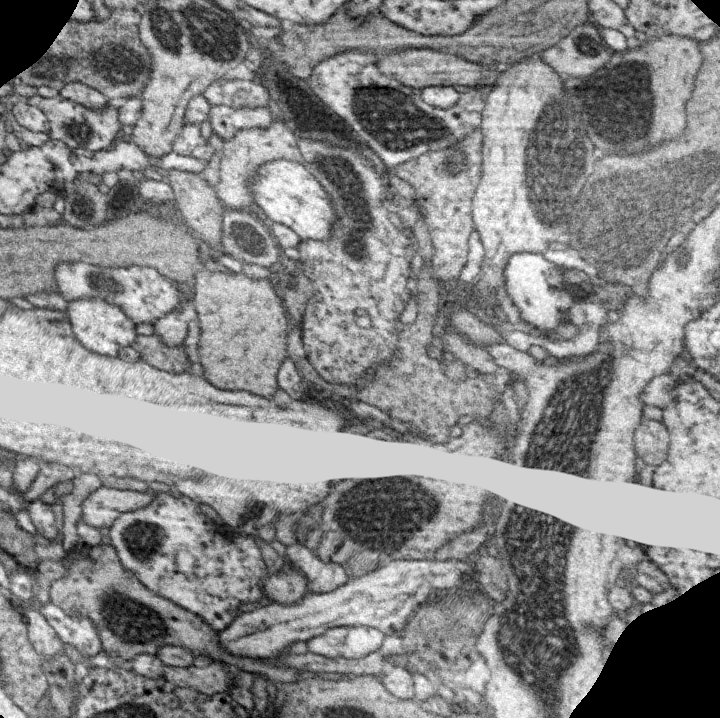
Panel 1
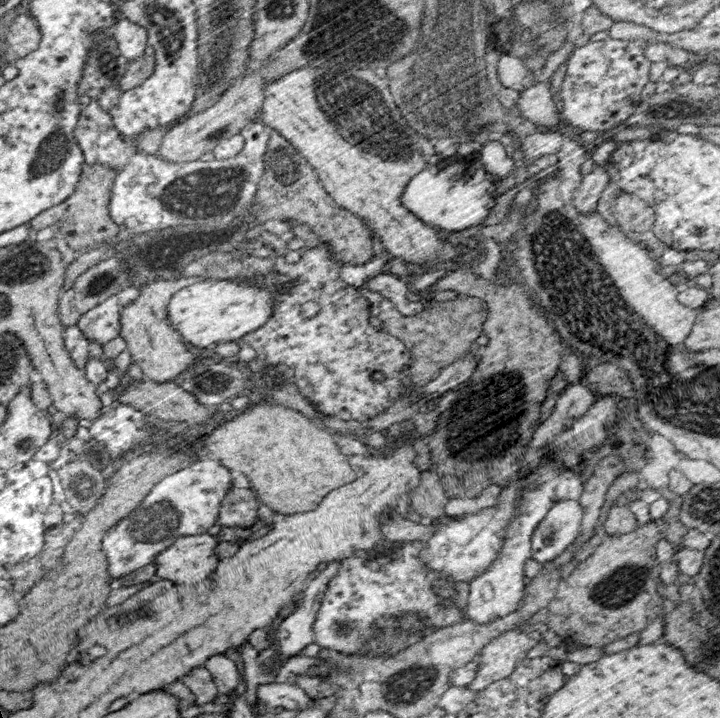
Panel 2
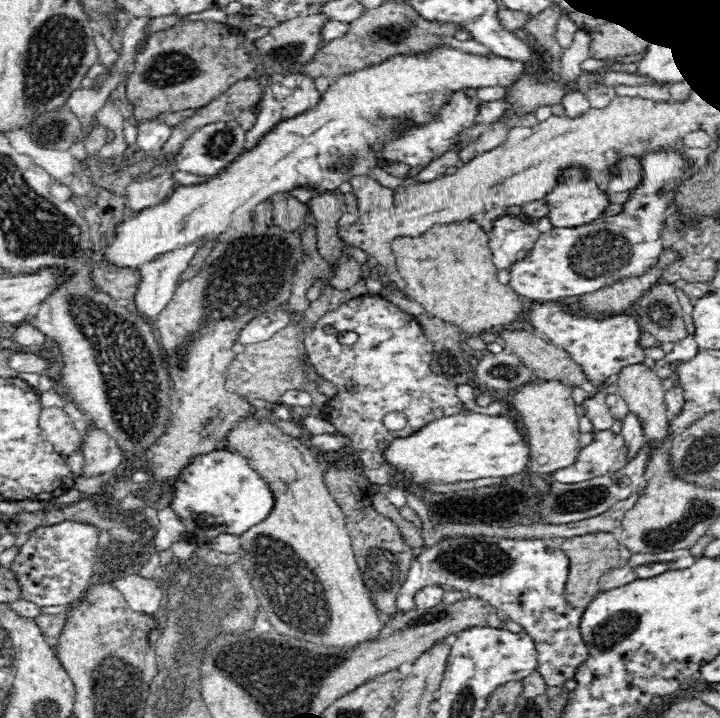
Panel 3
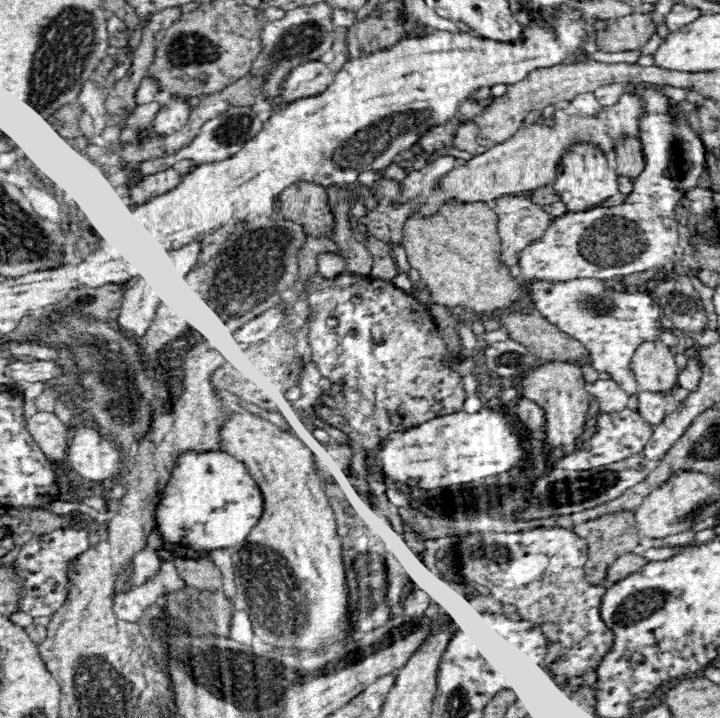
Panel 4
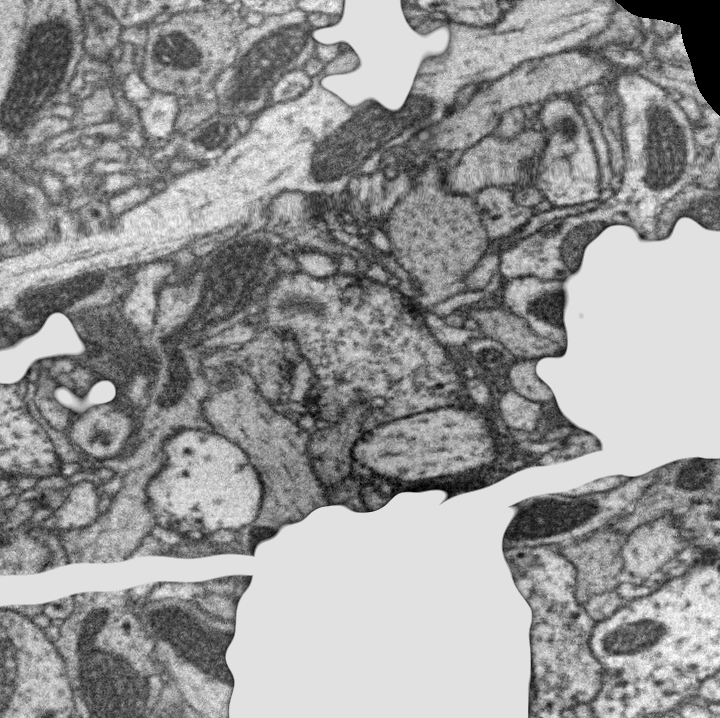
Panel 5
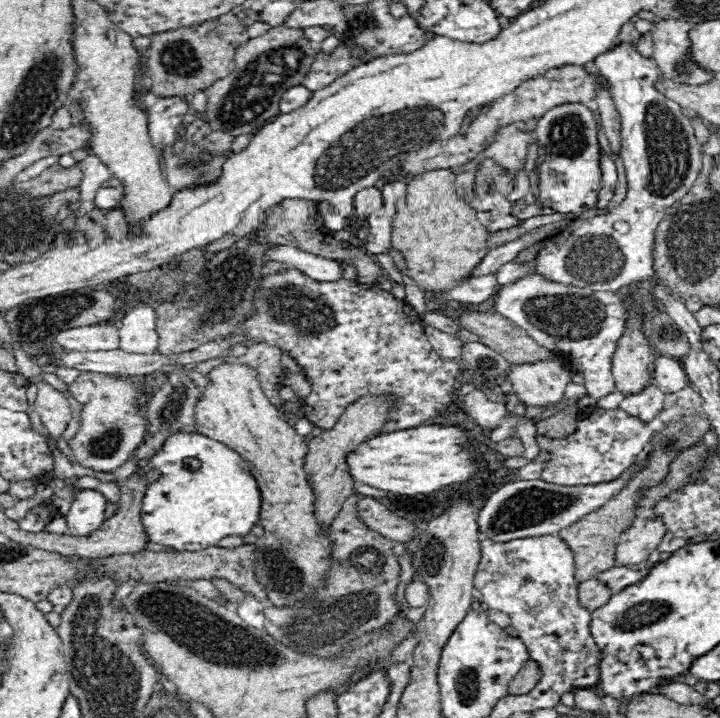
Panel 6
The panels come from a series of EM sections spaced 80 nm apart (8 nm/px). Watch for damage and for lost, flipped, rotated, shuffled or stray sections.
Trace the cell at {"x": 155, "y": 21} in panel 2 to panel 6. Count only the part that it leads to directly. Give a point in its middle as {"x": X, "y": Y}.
{"x": 479, "y": 661}

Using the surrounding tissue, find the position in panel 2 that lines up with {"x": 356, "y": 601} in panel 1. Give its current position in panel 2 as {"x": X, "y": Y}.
{"x": 530, "y": 501}

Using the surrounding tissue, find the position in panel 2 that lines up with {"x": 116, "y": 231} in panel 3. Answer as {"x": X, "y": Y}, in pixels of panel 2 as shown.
{"x": 628, "y": 421}

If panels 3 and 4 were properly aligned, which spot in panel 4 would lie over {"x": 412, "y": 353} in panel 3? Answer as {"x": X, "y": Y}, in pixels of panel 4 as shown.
{"x": 419, "y": 347}

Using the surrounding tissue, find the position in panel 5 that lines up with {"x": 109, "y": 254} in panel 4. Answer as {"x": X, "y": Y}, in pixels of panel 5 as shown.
{"x": 119, "y": 233}

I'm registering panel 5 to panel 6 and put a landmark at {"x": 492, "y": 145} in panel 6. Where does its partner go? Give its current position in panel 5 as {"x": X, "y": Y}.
{"x": 489, "y": 129}

